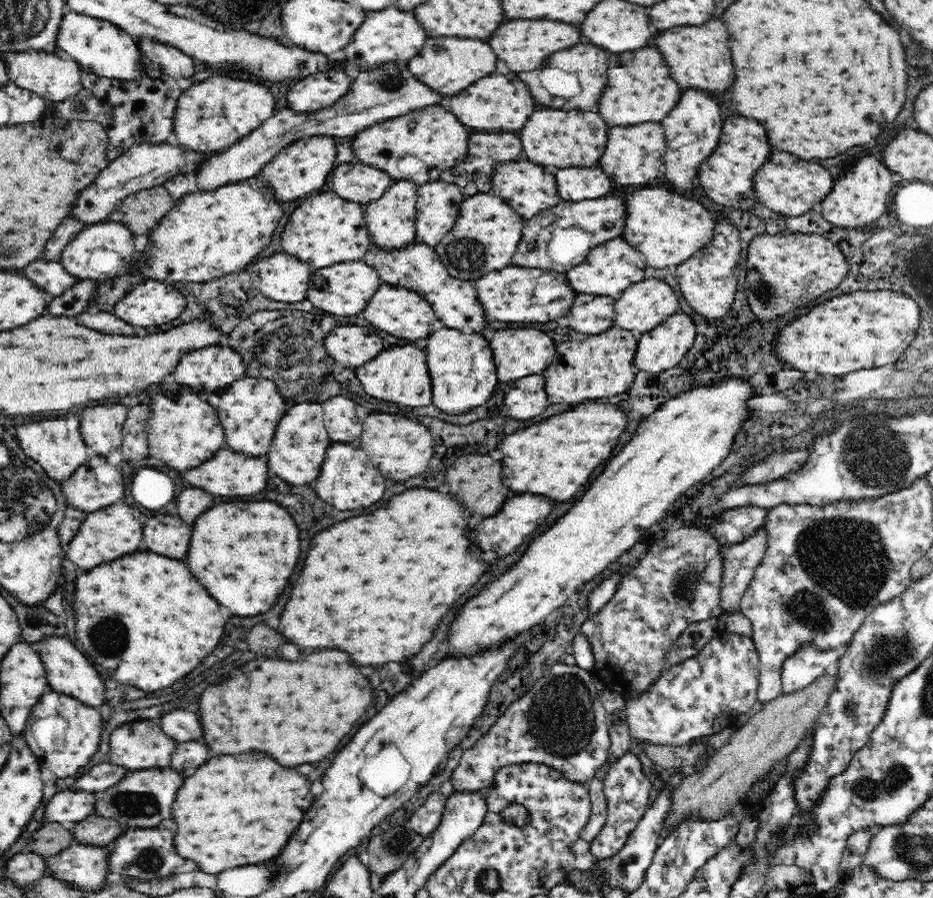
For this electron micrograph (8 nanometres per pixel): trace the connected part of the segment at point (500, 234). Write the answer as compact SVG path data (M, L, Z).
M492 192L467 195L460 202L452 230L434 246L435 251L450 275L471 281L511 264L521 239L523 222L524 219L508 203Z

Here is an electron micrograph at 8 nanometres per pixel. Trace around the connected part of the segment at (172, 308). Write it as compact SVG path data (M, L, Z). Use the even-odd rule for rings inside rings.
M155 280L132 285L114 304L114 314L138 326L162 324L184 308L184 296L172 286Z

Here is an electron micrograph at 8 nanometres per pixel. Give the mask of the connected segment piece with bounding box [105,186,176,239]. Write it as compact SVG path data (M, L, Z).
M157 186L130 193L119 207L105 217L107 222L125 226L140 239L147 236L175 204L164 187Z

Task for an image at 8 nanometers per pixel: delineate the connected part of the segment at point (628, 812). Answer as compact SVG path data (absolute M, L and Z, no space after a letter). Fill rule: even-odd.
M630 749L620 753L610 764L602 780L607 817L600 834L592 840L589 854L594 858L603 859L614 856L627 842L631 832L638 826L642 816L651 806L650 792L652 782L644 775L640 758Z

